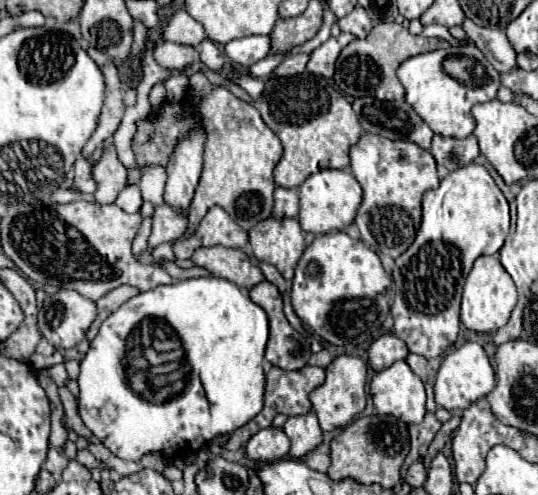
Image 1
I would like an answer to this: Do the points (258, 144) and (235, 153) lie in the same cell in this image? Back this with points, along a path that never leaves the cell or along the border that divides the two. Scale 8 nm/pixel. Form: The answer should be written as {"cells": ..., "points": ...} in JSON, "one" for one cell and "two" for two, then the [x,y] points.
{"cells":"one","points":[[245,146]]}

